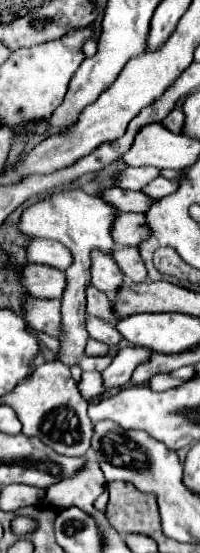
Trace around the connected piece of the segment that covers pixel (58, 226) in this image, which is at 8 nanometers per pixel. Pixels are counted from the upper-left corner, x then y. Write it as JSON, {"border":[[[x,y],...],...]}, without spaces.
{"border":[[[79,188],[55,192],[43,202],[35,202],[33,206],[29,206],[21,216],[19,228],[23,234],[57,240],[65,244],[73,254],[73,264],[71,268],[65,270],[69,284],[61,302],[63,336],[61,336],[61,352],[57,356],[57,360],[63,360],[63,364],[67,366],[77,364],[77,358],[79,354],[83,354],[83,348],[87,344],[87,332],[83,328],[83,320],[85,320],[85,304],[87,304],[85,290],[91,284],[91,252],[101,250],[103,254],[111,254],[117,248],[111,236],[111,228],[117,216],[119,210],[115,206],[105,202],[101,196],[91,196]]]}

